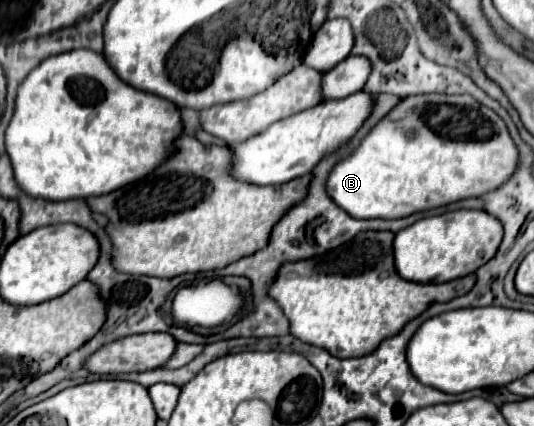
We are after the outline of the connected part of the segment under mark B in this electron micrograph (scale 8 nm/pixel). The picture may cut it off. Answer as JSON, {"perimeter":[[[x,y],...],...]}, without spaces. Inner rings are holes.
{"perimeter":[[[418,94],[404,98],[346,160],[328,176],[330,198],[352,218],[406,218],[414,212],[440,208],[464,198],[484,196],[504,184],[518,168],[518,148],[504,120],[472,96]]]}

